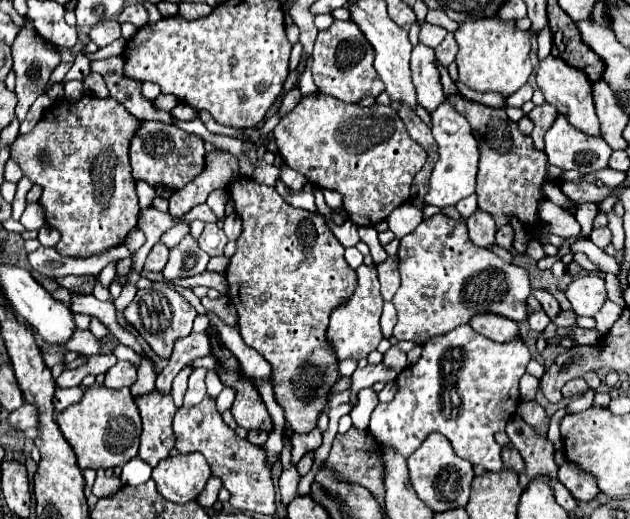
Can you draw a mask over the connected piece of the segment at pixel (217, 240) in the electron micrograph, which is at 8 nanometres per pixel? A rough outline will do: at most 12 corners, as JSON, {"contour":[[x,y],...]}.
{"contour":[[208,223],[198,243],[210,255],[224,255],[226,235]]}

